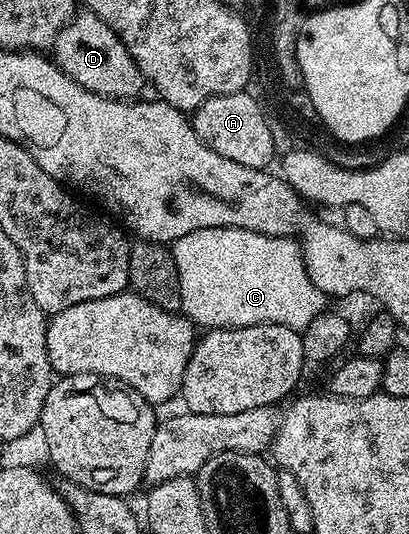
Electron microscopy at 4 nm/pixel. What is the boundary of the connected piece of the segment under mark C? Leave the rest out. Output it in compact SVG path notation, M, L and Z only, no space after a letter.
M199 229L198 231L190 231L190 235L182 235L178 240L171 242L170 248L174 255L174 263L178 267L180 309L183 316L187 317L197 327L209 330L237 329L238 327L250 327L251 325L288 325L294 330L303 331L318 314L325 312L326 294L318 287L314 287L314 283L304 266L304 256L300 253L299 244L293 238L267 237L261 233L246 231L245 229Z

